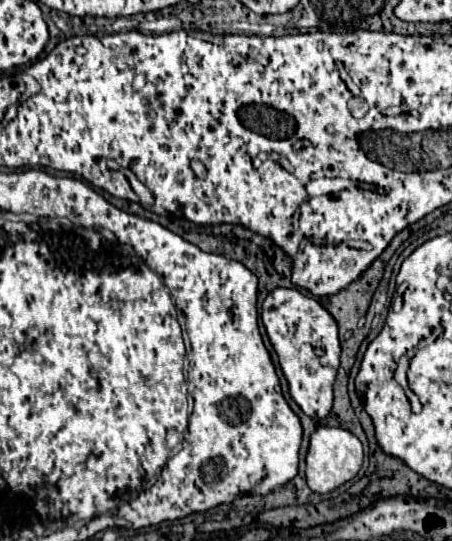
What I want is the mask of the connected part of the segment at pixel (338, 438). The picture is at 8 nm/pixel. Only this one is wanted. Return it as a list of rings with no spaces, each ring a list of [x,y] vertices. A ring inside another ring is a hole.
[[[323,426],[311,434],[305,476],[307,476],[307,486],[313,492],[325,494],[325,492],[339,488],[341,484],[351,480],[361,470],[361,464],[363,464],[363,446],[361,446],[359,438],[353,436],[349,430]]]

